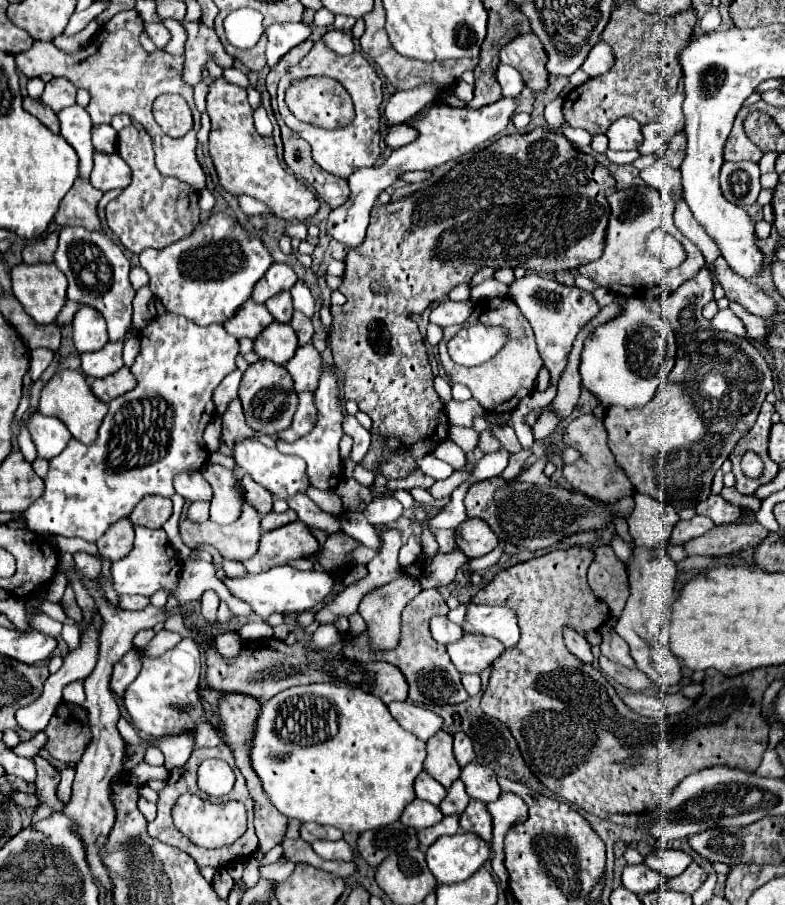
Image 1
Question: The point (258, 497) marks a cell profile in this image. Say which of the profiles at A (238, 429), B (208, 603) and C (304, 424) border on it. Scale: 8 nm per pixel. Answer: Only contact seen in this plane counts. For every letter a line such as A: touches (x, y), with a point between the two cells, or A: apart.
A: apart
B: apart
C: apart

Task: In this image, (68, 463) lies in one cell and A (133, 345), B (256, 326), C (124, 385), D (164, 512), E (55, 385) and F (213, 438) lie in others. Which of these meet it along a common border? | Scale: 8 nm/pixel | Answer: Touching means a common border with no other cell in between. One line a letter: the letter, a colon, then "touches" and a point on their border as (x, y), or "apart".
A: touches (138, 351)
B: touches (229, 332)
C: touches (130, 389)
D: touches (144, 497)
E: touches (97, 430)
F: touches (203, 432)

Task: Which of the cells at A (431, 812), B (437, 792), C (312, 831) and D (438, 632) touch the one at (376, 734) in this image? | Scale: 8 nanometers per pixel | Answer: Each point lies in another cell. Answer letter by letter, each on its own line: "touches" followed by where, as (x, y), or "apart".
A: touches (405, 808)
B: touches (414, 783)
C: touches (324, 825)
D: apart

